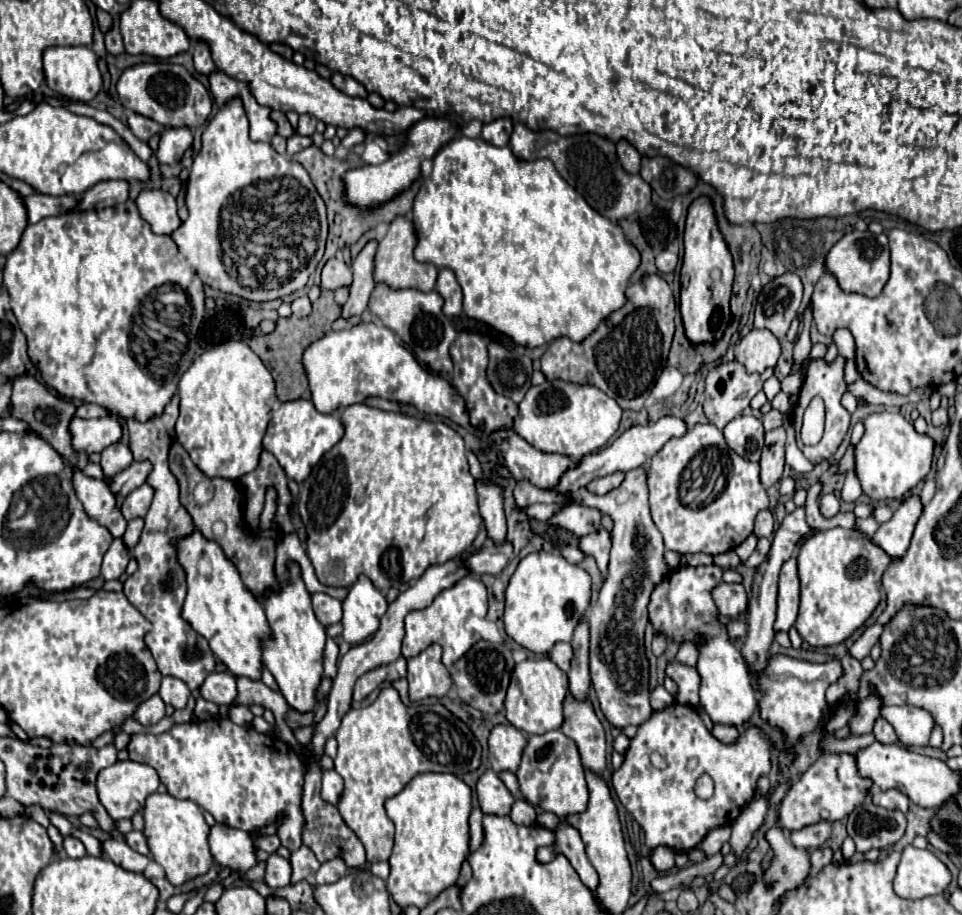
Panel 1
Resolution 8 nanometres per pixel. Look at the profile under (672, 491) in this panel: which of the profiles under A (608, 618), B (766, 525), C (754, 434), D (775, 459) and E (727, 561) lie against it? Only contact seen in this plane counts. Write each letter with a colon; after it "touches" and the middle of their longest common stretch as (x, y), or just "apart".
A: touches (650, 510)
B: touches (756, 516)
C: touches (735, 451)
D: touches (759, 478)
E: touches (723, 552)

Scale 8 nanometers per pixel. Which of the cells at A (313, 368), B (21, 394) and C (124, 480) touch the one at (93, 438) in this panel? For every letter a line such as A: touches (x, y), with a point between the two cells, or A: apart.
A: apart
B: touches (71, 443)
C: apart

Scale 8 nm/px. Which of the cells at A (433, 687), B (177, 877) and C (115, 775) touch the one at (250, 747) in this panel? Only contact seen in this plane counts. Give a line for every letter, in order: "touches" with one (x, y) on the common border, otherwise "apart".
A: apart
B: touches (186, 798)
C: touches (146, 764)

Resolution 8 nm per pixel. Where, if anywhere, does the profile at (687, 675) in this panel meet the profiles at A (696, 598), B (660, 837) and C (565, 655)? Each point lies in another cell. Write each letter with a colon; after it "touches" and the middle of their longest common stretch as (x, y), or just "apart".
A: touches (699, 683)
B: touches (685, 704)
C: apart

